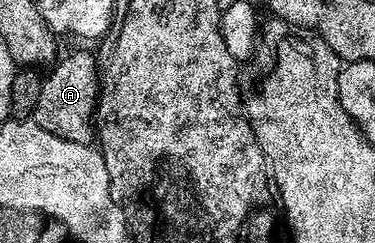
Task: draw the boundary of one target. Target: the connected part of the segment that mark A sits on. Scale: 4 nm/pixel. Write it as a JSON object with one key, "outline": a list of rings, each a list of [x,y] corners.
{"outline":[[[83,49],[62,57],[50,66],[51,74],[42,78],[36,109],[30,120],[61,139],[69,139],[69,143],[90,145],[93,141],[93,118],[101,88],[101,73],[97,65],[95,69],[94,55]]]}

